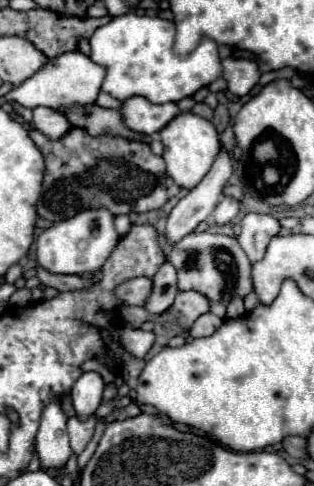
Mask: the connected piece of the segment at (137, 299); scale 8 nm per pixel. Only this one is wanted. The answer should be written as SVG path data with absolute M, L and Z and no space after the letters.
M135 277L127 279L115 287L115 295L123 305L143 305L149 297L151 279L149 277Z

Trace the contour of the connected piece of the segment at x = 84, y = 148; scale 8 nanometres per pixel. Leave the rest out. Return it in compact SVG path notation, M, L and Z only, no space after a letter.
M31 129L29 135L41 149L47 165L47 173L43 179L43 197L37 205L39 215L47 221L73 217L77 213L77 193L79 211L105 207L113 215L129 215L131 211L135 211L135 203L141 199L141 187L143 197L151 199L153 209L159 209L169 199L165 189L165 163L161 157L153 155L149 145L145 143L135 143L109 135L91 137L81 129L71 129L57 141L45 137L37 129Z

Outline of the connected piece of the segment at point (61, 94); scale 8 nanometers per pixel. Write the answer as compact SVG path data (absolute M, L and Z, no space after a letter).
M71 51L65 55L59 55L55 59L51 59L51 63L47 63L41 71L37 71L31 79L27 79L21 87L15 87L7 99L9 101L17 101L23 107L35 109L39 105L51 107L51 109L67 109L71 105L89 105L97 99L99 91L101 91L101 83L105 79L105 67L93 63L87 55L83 55L81 51Z

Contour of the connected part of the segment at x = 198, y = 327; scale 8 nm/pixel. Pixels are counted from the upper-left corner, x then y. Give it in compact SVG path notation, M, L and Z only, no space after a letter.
M205 313L205 315L201 315L201 317L193 323L193 327L189 329L189 335L191 335L191 337L205 337L205 335L213 335L213 331L215 331L221 323L223 323L223 319L221 319L221 317L213 315L213 313Z

